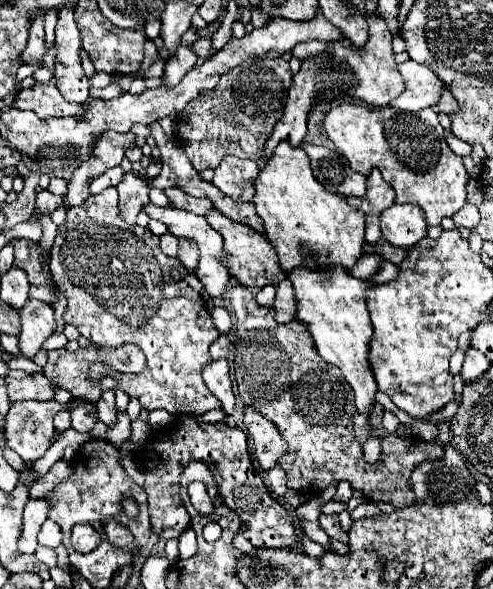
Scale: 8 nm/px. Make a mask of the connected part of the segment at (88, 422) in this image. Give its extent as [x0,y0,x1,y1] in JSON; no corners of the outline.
[71,403,97,433]

